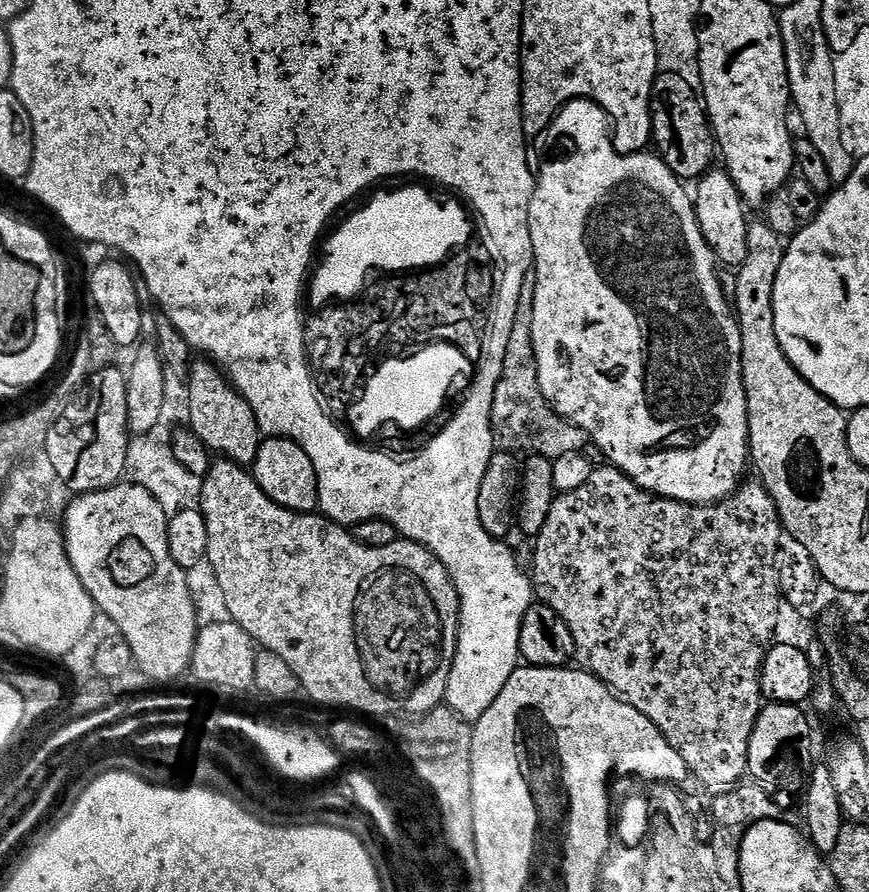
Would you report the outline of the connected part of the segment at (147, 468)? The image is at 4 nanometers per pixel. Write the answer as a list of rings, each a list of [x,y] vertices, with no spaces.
[[[161,422],[147,434],[132,436],[127,448],[123,475],[127,483],[140,485],[143,489],[154,494],[164,512],[169,516],[181,513],[182,510],[199,507],[203,484],[203,477],[191,473],[175,457],[172,433],[173,429],[168,428],[167,423]]]

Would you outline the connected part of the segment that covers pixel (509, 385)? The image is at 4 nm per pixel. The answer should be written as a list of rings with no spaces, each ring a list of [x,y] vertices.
[[[529,274],[522,281],[522,298],[518,298],[519,316],[509,344],[506,365],[502,366],[502,378],[498,378],[498,390],[494,390],[494,410],[492,418],[504,422],[492,422],[492,431],[505,449],[516,454],[544,456],[550,461],[562,454],[582,452],[589,441],[586,430],[572,424],[564,416],[559,416],[546,402],[542,386],[538,386],[538,358],[534,354],[532,319],[534,318],[535,275]]]

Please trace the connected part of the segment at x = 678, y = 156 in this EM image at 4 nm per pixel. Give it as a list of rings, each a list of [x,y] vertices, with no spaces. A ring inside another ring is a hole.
[[[659,73],[652,87],[652,144],[660,159],[666,162],[666,166],[670,166],[672,173],[685,182],[699,181],[713,167],[712,159],[717,159],[716,137],[712,135],[712,125],[708,122],[701,97],[696,90],[690,88],[685,79],[678,78],[676,74]]]

